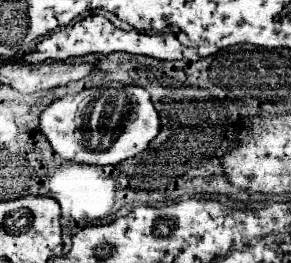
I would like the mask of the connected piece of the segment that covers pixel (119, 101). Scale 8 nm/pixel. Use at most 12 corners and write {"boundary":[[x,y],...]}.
{"boundary":[[138,86],[54,100],[40,132],[76,164],[146,150],[158,112]]}

